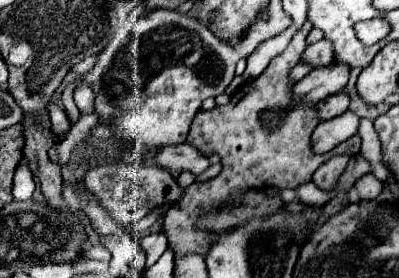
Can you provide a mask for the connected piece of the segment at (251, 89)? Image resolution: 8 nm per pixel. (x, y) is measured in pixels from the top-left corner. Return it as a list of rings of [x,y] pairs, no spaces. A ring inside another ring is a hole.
[[[306,21],[304,27],[294,33],[290,45],[270,61],[268,69],[256,81],[246,83],[246,89],[240,91],[236,99],[232,95],[226,105],[214,107],[210,111],[200,111],[194,117],[188,143],[198,147],[204,155],[218,153],[222,171],[208,183],[196,183],[184,189],[182,203],[176,203],[166,211],[164,233],[176,257],[188,253],[206,255],[210,247],[210,235],[206,231],[196,231],[194,221],[196,217],[208,213],[212,207],[218,207],[218,203],[226,201],[228,195],[236,197],[248,189],[268,187],[294,189],[300,183],[312,181],[314,171],[334,155],[360,153],[361,138],[358,133],[324,155],[316,155],[310,149],[310,135],[320,119],[314,107],[306,103],[294,103],[290,99],[292,83],[288,79],[288,71],[300,61],[300,55],[306,49],[306,35],[310,31],[312,23]]]

